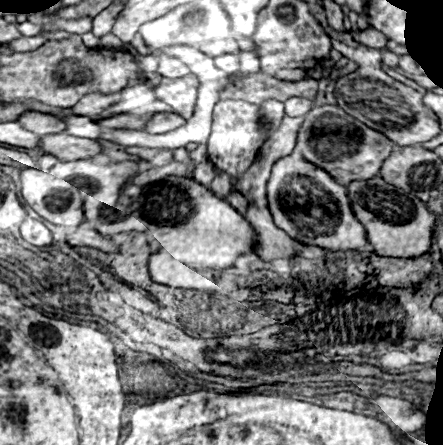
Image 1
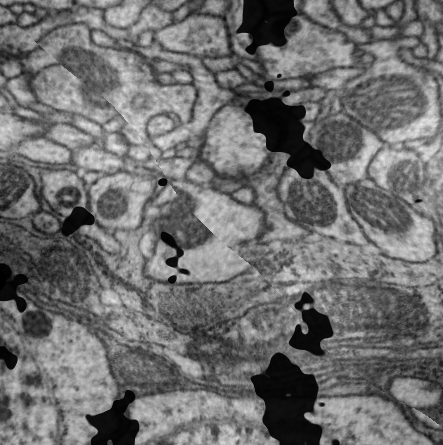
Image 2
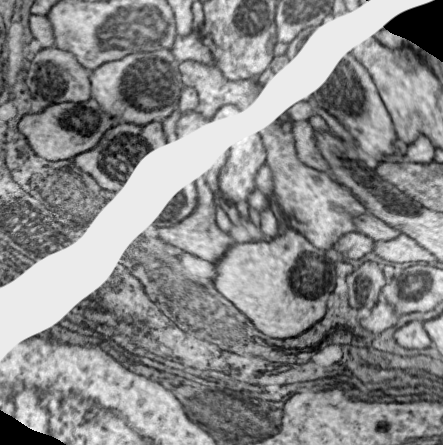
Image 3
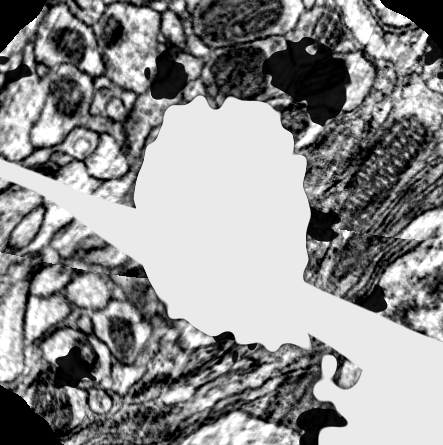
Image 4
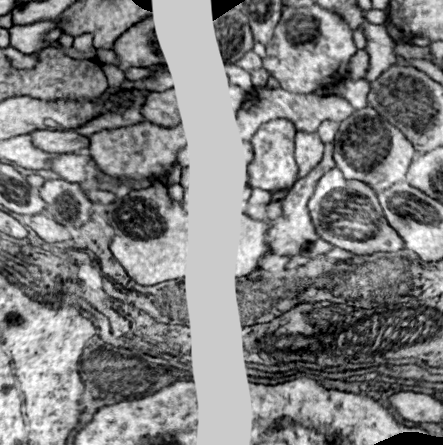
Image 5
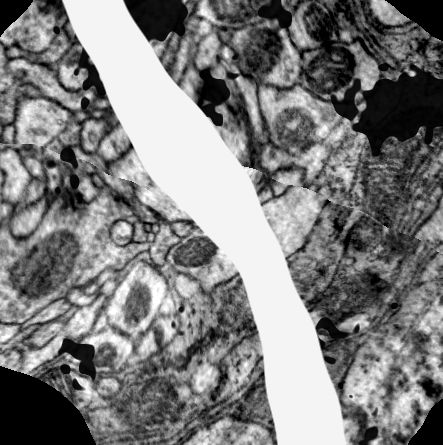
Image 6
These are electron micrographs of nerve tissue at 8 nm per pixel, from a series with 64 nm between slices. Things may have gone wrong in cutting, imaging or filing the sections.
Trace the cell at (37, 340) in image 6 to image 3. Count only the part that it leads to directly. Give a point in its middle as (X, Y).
(379, 231)

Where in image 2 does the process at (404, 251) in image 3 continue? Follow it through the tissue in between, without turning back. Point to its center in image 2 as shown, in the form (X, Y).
(39, 149)

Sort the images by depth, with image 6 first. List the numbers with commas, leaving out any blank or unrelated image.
6, 2, 1, 4, 5, 3

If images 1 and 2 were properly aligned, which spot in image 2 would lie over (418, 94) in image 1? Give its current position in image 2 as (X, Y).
(434, 87)

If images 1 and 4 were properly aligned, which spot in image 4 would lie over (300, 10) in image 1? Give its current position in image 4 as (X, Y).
(118, 13)

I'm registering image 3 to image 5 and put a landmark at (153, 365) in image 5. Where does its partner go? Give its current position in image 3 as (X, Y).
(206, 388)

